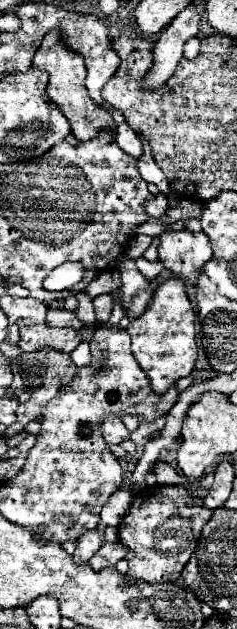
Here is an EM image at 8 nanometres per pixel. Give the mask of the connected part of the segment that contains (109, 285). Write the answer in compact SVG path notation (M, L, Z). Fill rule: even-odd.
M103 271L101 275L97 275L97 279L93 279L85 293L89 297L97 297L101 293L113 293L117 287L121 285L121 279L119 279L119 271Z

